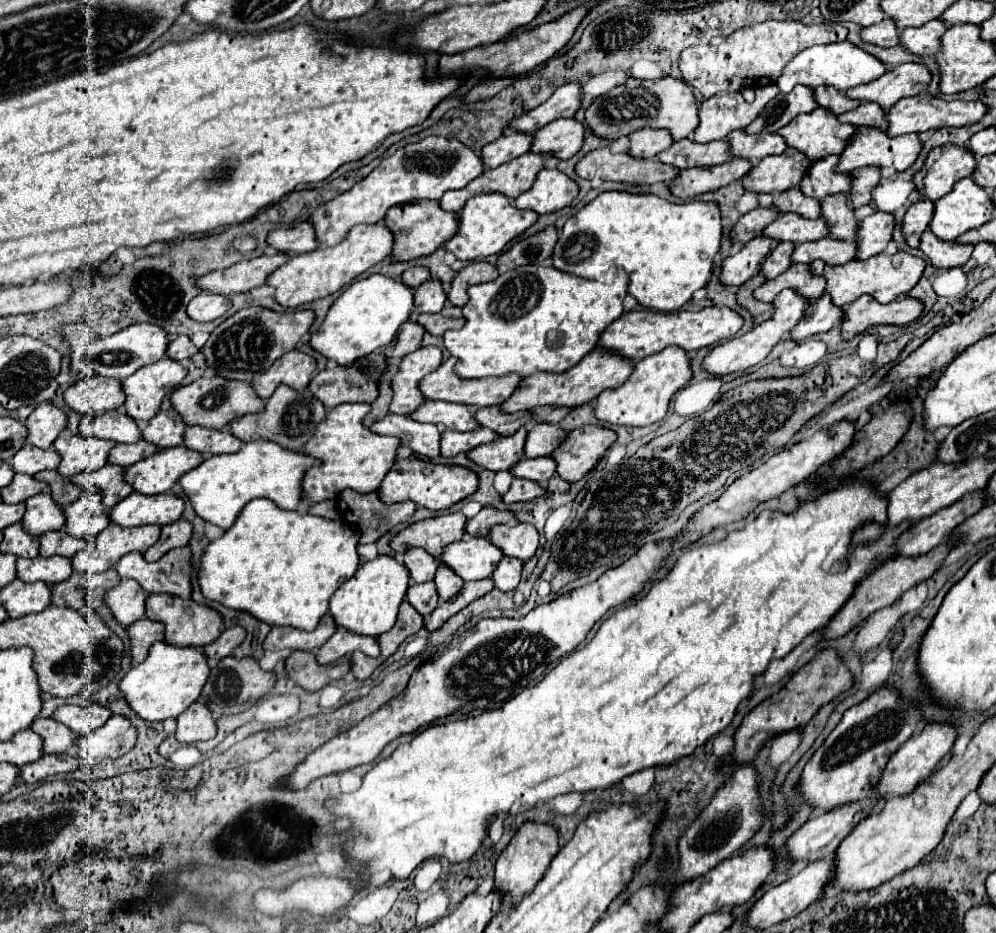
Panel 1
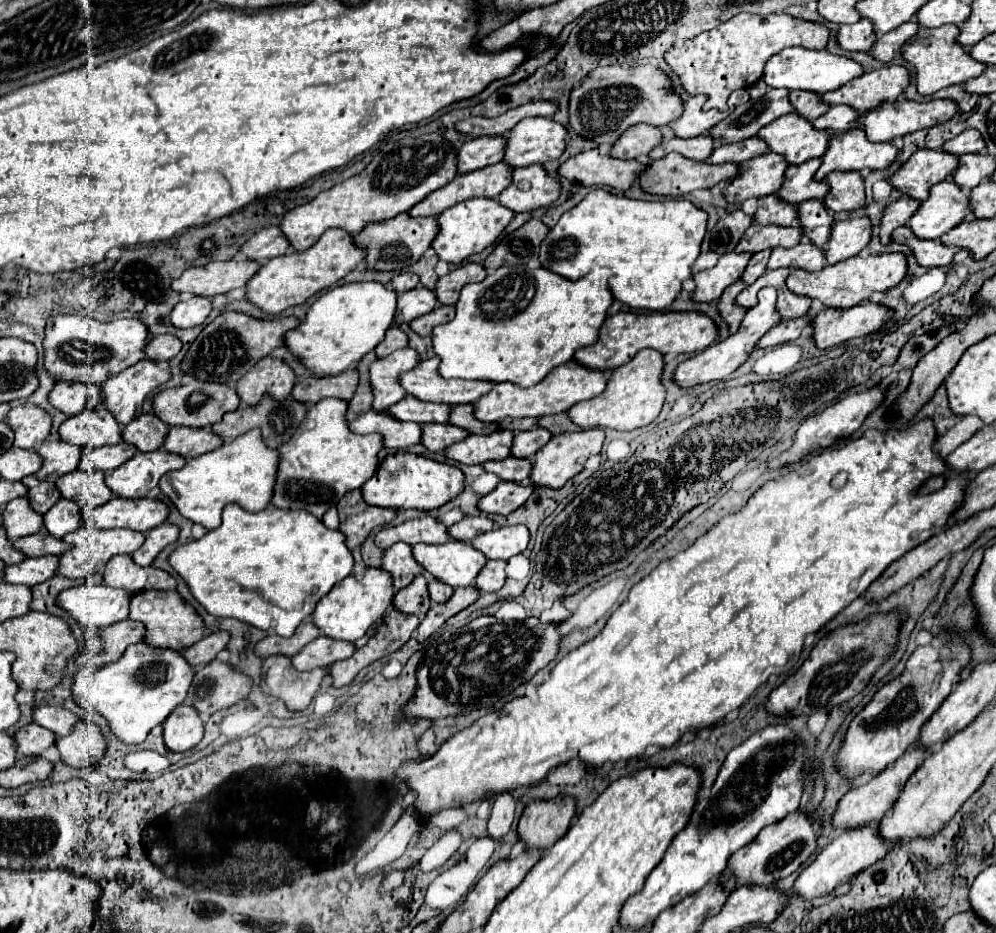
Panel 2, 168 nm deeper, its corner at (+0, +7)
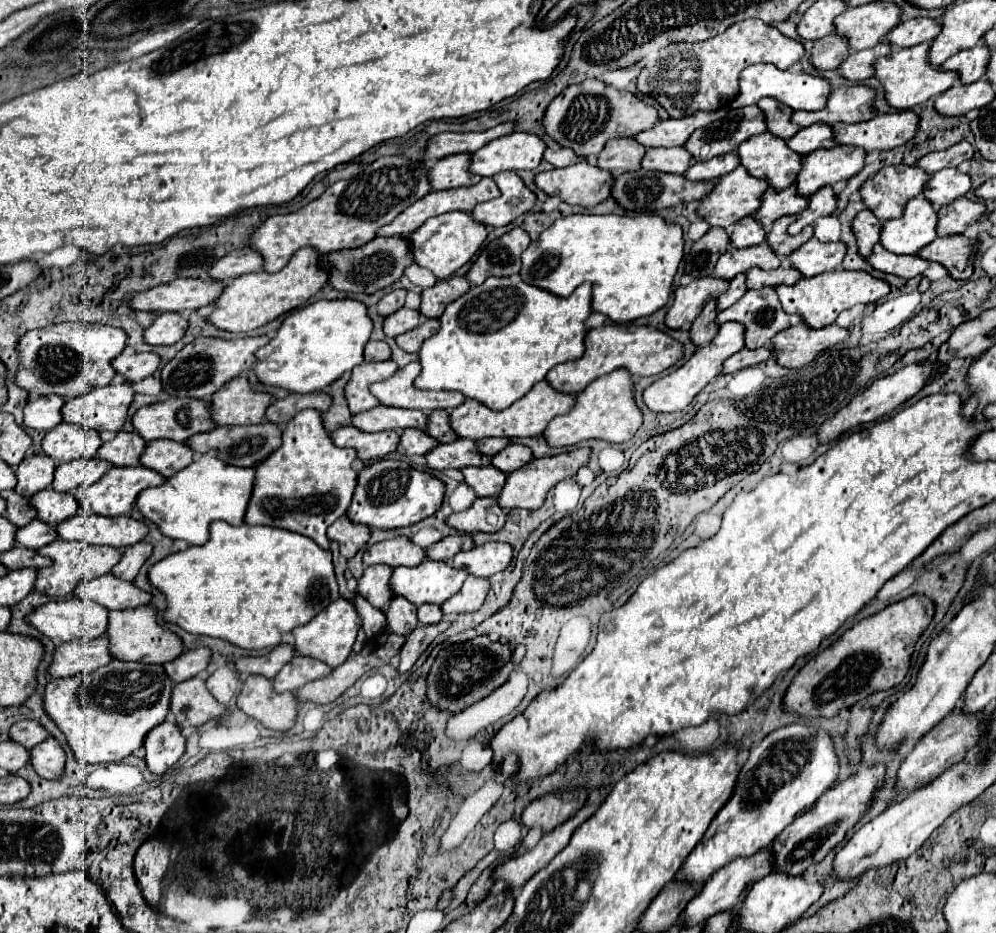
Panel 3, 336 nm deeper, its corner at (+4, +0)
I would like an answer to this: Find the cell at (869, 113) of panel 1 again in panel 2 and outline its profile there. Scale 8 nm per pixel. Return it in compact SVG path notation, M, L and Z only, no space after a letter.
M832 106L826 114L822 114L820 118L816 118L812 124L818 130L832 130L832 132L846 132L852 130L854 126L858 126L858 112L854 112L854 108L848 106Z

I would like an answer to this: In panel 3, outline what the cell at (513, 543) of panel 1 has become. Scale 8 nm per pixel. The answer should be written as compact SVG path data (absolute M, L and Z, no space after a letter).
M484 543L480 547L474 547L470 551L458 553L450 565L452 567L462 567L470 575L476 577L492 577L498 571L504 571L514 557L514 547L510 543Z

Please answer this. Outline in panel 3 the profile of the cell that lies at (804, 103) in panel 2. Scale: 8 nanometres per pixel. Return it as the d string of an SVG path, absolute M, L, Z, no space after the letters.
M760 99L758 107L766 113L766 123L768 123L768 131L782 137L782 139L790 139L792 135L796 135L798 127L792 123L792 109L774 101L772 99Z

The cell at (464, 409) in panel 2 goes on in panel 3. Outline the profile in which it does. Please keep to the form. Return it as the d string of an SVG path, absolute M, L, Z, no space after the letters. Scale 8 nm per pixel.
M434 411L430 413L430 421L428 421L428 435L432 435L434 439L438 439L440 443L452 443L456 439L460 439L456 435L456 431L450 427L450 413L448 411Z

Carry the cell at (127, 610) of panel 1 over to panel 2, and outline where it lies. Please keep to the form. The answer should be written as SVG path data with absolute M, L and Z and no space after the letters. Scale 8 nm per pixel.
M104 584L74 586L60 592L56 604L82 628L106 628L128 618L130 594Z

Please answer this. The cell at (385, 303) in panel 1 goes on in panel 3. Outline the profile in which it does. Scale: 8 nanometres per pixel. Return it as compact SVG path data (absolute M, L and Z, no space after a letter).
M316 301L288 315L270 343L256 351L256 375L262 383L284 387L292 393L322 391L346 371L364 363L364 347L372 329L374 323L362 301Z

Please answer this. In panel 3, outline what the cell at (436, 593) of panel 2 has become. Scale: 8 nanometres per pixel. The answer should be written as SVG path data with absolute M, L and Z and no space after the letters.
M424 603L424 605L418 607L418 619L420 619L420 623L424 623L424 625L438 623L442 617L444 617L444 613L442 613L442 607L440 607L440 605Z

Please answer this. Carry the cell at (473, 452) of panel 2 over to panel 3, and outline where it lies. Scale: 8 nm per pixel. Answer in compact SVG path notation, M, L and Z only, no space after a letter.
M456 439L454 443L440 445L426 455L430 469L464 469L464 467L484 467L490 465L490 457L480 455L476 443L470 439Z

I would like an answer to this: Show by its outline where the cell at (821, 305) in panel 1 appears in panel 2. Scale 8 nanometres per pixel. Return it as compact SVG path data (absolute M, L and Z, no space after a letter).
M804 316L804 318L796 318L796 320L782 320L778 326L770 328L770 332L766 332L762 336L762 340L758 340L756 348L772 348L772 346L778 346L778 344L786 344L786 342L794 342L800 332L810 326L810 316Z

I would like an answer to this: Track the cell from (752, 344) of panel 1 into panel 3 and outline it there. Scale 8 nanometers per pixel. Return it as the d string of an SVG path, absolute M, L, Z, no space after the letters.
M730 321L720 325L718 335L714 337L714 343L706 345L706 347L698 347L698 351L692 355L692 359L688 359L680 369L658 377L646 391L644 391L644 401L652 411L662 411L662 413L674 413L674 411L682 411L684 407L690 405L690 401L714 379L722 373L722 365L724 361L738 353L740 349L744 349L744 333L746 327L742 323Z

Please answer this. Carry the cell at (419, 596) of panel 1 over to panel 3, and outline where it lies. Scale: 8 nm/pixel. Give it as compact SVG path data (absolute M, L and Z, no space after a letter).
M394 597L386 609L386 619L388 619L388 629L398 633L398 635L408 635L414 631L418 625L416 617L416 605L406 601L406 597Z

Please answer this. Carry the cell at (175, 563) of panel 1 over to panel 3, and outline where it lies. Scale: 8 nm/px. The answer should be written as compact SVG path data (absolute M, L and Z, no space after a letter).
M106 573L94 581L90 581L82 593L76 591L76 597L88 597L104 607L112 609L128 609L128 607L140 607L140 605L148 605L152 601L152 593L138 589L134 583L130 581L122 581L116 579L114 575Z

